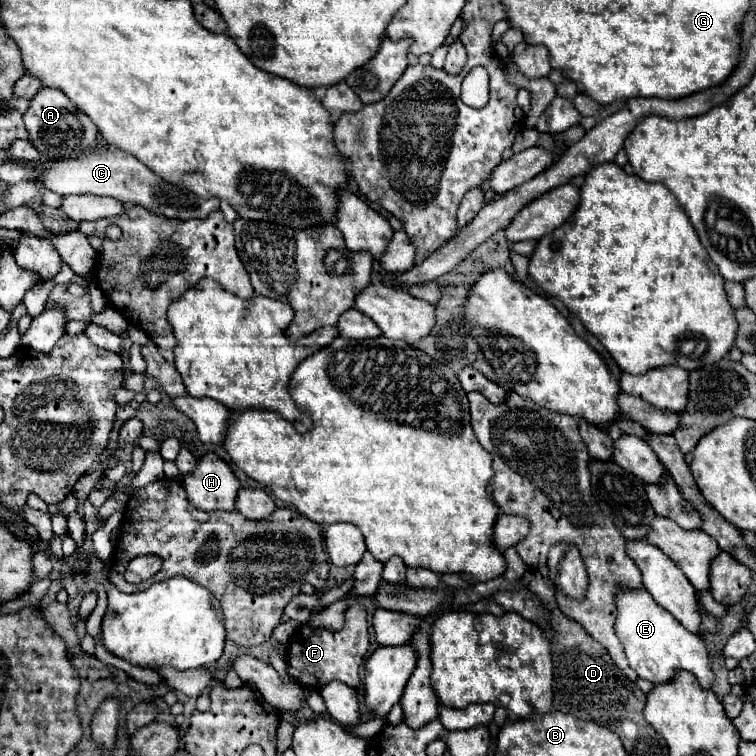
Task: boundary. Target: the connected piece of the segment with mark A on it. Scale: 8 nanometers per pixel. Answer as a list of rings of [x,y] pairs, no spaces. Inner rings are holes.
[[[42,88],[34,98],[24,114],[24,122],[30,134],[30,142],[34,148],[48,158],[60,158],[60,156],[78,156],[86,148],[92,148],[98,140],[98,128],[96,124],[80,110],[72,100],[58,88]]]

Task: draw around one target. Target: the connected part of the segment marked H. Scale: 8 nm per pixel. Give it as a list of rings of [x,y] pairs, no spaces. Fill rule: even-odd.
[[[206,452],[196,468],[182,478],[188,500],[204,510],[234,510],[240,482],[230,466],[214,452]]]

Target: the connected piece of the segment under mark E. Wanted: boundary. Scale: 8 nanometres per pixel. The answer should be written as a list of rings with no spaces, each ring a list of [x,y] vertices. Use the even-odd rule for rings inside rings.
[[[620,590],[616,604],[618,604],[616,634],[626,650],[630,666],[636,670],[640,678],[652,684],[666,684],[676,678],[678,670],[686,670],[692,676],[696,676],[702,690],[712,690],[714,672],[710,652],[700,636],[688,632],[668,610],[660,608],[646,590],[640,592]]]

